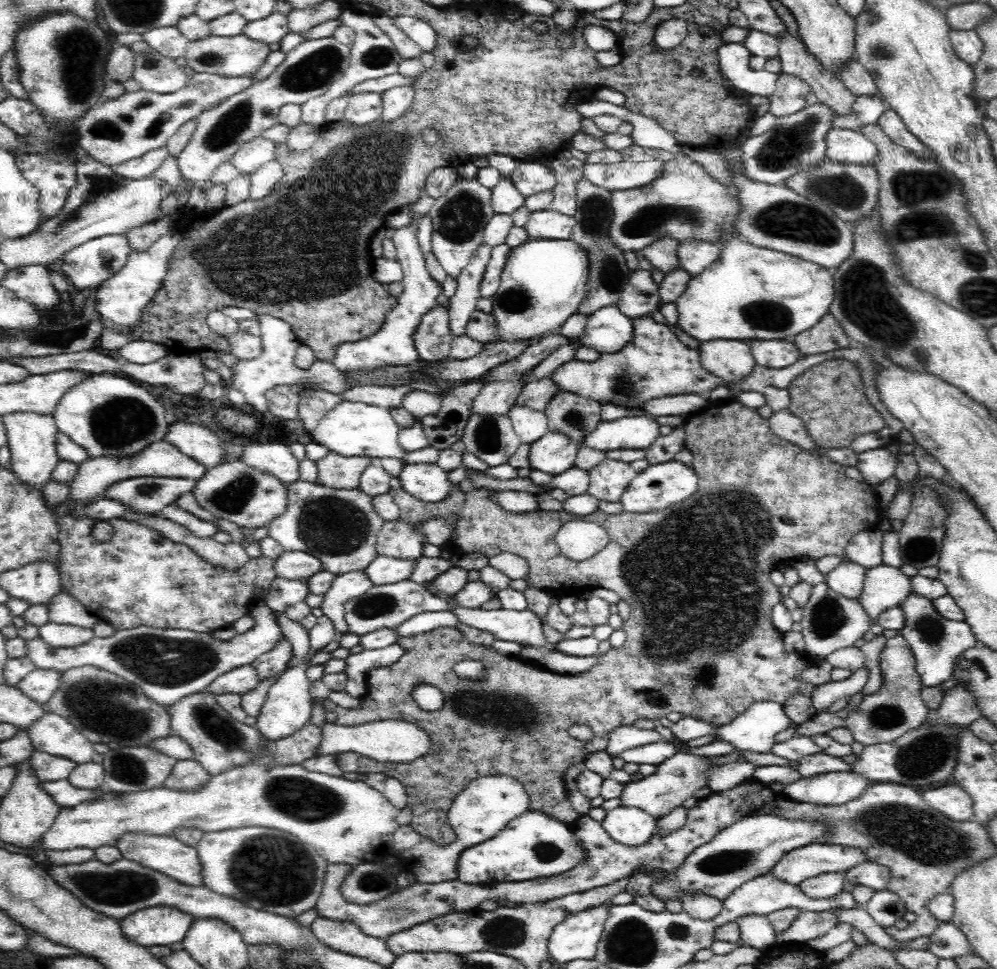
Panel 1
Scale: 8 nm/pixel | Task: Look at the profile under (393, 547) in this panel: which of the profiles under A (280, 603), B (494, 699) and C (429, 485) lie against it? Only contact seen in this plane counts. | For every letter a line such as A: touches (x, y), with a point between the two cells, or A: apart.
A: apart
B: touches (407, 523)
C: apart

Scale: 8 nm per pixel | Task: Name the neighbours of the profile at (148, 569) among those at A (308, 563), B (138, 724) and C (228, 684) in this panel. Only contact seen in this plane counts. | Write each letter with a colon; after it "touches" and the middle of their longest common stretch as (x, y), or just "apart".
A: touches (273, 569)
B: apart
C: apart

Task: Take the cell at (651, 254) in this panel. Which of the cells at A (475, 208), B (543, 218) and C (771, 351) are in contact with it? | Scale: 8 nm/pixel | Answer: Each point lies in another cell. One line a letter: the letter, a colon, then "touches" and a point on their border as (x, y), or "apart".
A: apart
B: apart
C: apart

